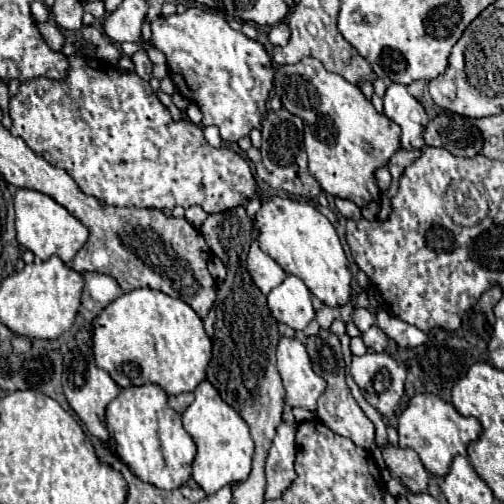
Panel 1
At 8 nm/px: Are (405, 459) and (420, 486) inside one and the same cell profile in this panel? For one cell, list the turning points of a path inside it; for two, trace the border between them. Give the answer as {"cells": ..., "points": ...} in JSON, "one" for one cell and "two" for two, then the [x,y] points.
{"cells":"one","points":[[419,468]]}

